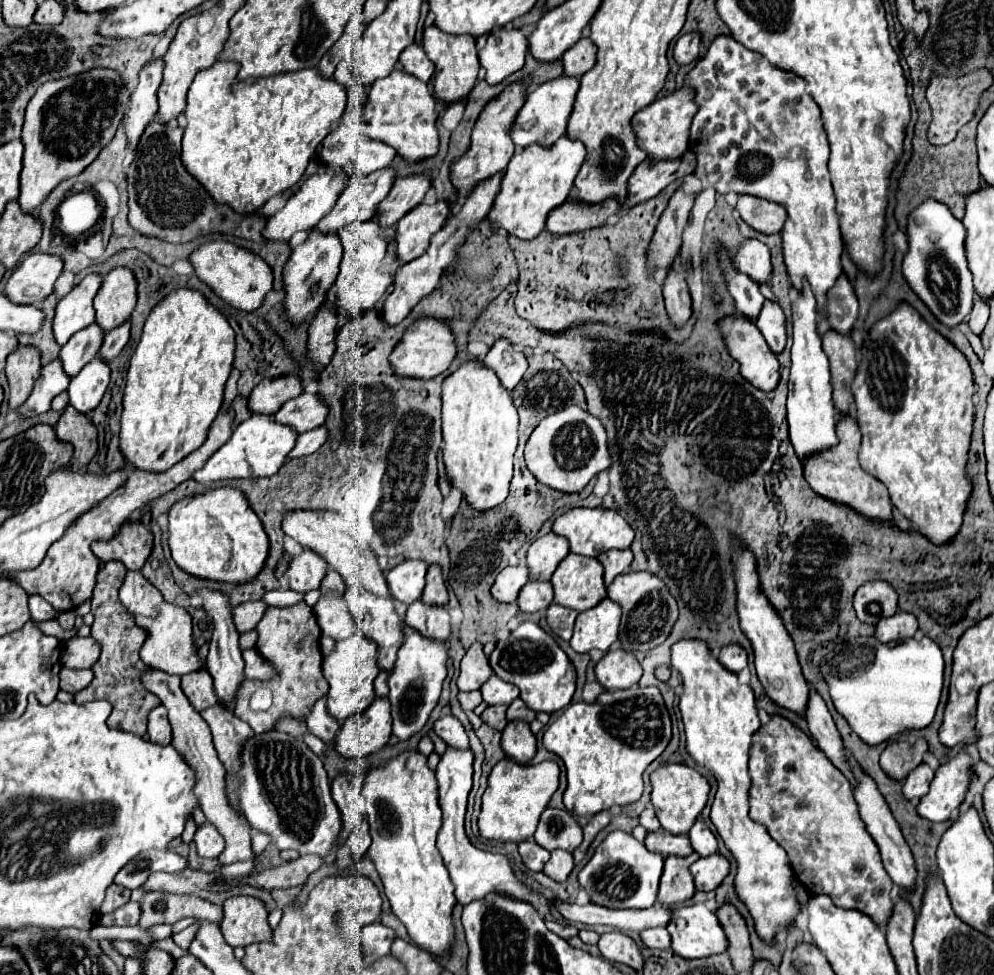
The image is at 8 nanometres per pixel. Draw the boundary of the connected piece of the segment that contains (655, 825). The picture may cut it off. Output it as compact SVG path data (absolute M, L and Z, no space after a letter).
M646 804L644 812L640 814L640 824L642 824L648 832L650 832L650 830L658 830L658 828L660 828L660 822L658 822L658 818L656 818L656 814L654 814L652 804Z

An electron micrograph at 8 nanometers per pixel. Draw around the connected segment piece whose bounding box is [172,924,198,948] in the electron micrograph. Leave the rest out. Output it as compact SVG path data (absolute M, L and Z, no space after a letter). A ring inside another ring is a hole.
M192 924L192 926L188 926L188 928L180 930L180 932L176 932L172 938L174 938L174 942L176 942L180 948L188 948L188 946L192 944L196 932L198 932L198 928Z

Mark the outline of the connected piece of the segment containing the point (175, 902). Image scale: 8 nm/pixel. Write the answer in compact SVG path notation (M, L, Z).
M166 892L144 894L140 906L142 906L142 916L140 916L142 928L152 928L156 924L174 924L186 916L194 916L206 922L220 922L220 910L222 910L222 906L210 904L198 898L196 894L178 896Z

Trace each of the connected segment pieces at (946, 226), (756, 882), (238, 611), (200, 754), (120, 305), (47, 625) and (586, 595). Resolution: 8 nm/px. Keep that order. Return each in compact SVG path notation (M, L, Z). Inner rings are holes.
M926 200L920 204L920 208L916 208L910 216L910 222L908 222L908 254L904 258L904 264L902 264L902 272L904 272L904 278L906 282L910 284L910 288L918 294L918 298L930 308L930 312L948 328L956 328L958 324L962 324L972 306L974 306L974 286L972 286L972 274L968 270L968 264L966 264L966 258L964 258L964 238L966 238L966 230L964 230L964 224L960 220L956 220L952 216L952 212L936 202L936 200ZM932 260L944 260L946 266L950 266L956 274L956 280L958 280L958 306L952 310L952 312L944 312L942 306L938 304L936 296L932 294L932 290L928 288L928 264Z
M676 642L672 646L672 666L680 672L684 682L680 712L686 732L686 750L700 766L710 770L718 782L710 820L726 848L736 858L736 894L740 902L746 904L760 940L772 942L780 930L794 924L802 908L796 898L798 882L786 852L772 840L772 836L768 836L768 830L762 824L748 816L748 792L752 784L748 776L748 756L752 736L762 726L754 704L754 692L750 686L740 686L738 676L720 666L706 642Z
M258 600L258 602L244 602L244 604L236 606L232 610L232 618L234 618L234 626L236 626L238 634L254 630L256 624L262 620L266 608L268 606L262 600Z
M148 668L142 678L144 678L146 690L156 694L160 698L162 706L168 710L168 720L172 724L172 734L174 734L172 746L176 746L176 750L180 750L180 754L184 754L184 760L196 770L196 776L198 776L196 796L200 798L200 806L202 806L206 820L210 824L214 824L216 830L226 840L226 850L224 850L224 854L220 854L218 860L222 864L234 864L240 860L254 858L254 852L250 846L250 824L236 810L232 810L232 806L228 804L228 798L224 792L224 764L218 760L218 754L212 746L212 736L210 736L208 724L196 710L192 710L192 704L184 696L184 692L180 688L180 676L164 674L162 670Z
M116 268L108 276L94 298L96 308L96 324L110 332L112 328L124 324L136 306L136 280L132 278L132 270Z
M57 620L35 622L35 624L44 634L55 636L60 641L68 641L77 635L76 628L73 628L72 630L65 630L60 626Z
M568 554L552 576L554 602L578 612L594 608L606 598L602 566L596 558Z

